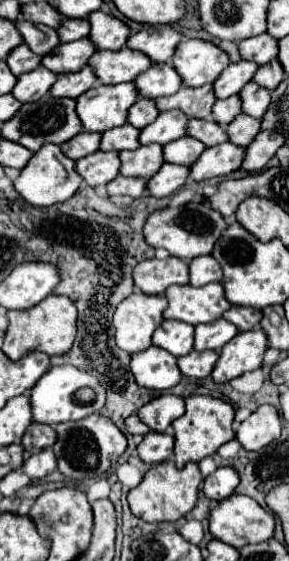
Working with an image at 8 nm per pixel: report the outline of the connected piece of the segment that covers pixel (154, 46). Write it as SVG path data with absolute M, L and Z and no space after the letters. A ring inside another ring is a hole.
M154 27L142 29L128 37L126 47L144 53L154 63L168 63L180 43L182 35L172 27Z

